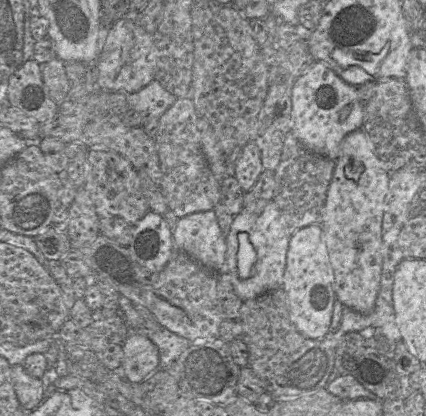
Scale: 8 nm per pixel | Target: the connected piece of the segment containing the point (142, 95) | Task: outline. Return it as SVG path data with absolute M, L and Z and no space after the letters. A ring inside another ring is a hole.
M153 80L140 91L126 96L129 106L145 119L160 118L178 99L157 80Z

